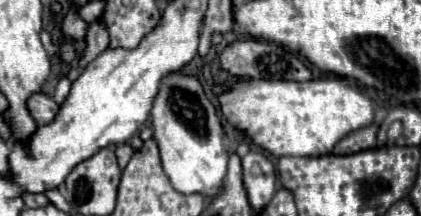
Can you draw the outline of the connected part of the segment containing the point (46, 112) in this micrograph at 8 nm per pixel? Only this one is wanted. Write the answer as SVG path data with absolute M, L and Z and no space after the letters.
M36 93L28 99L28 109L38 125L48 125L56 119L60 105L52 97L48 97L44 93Z

